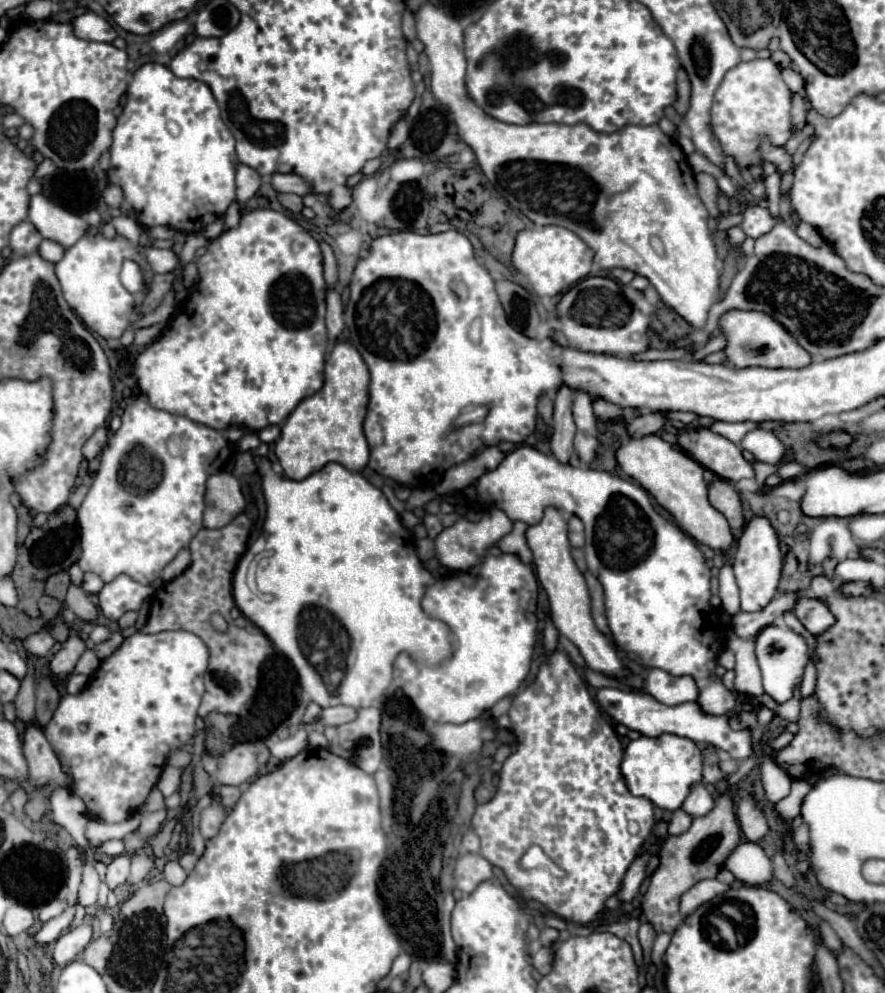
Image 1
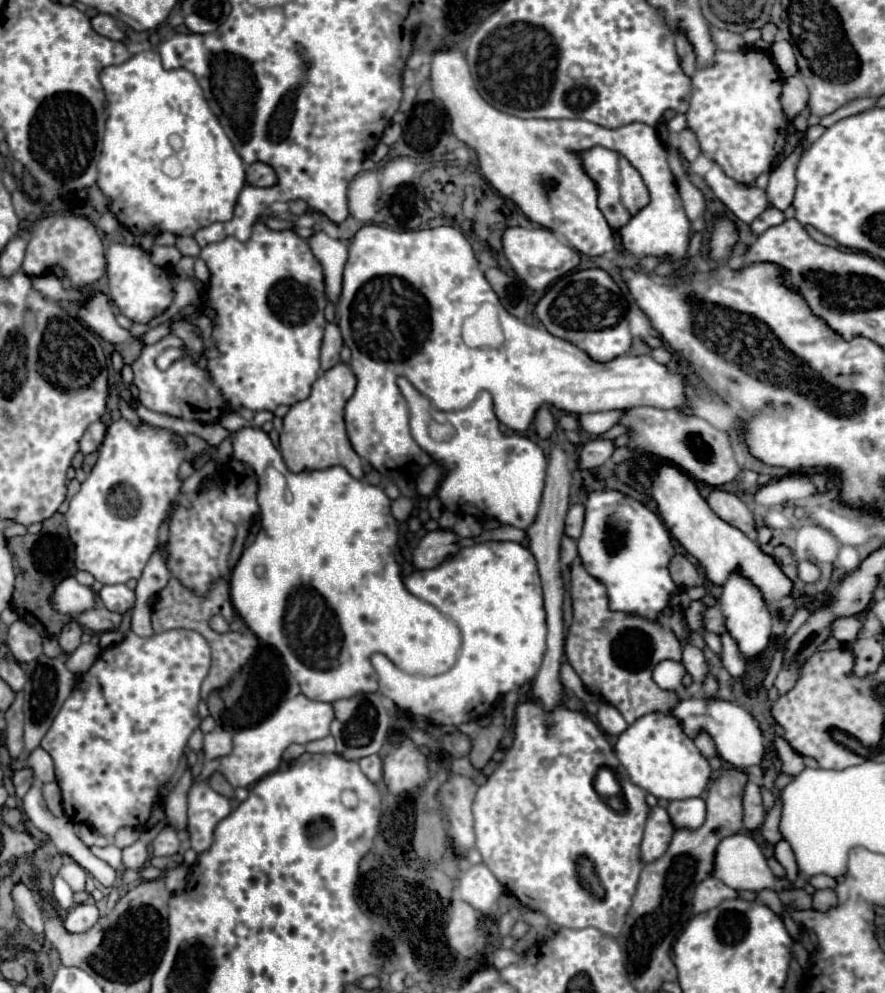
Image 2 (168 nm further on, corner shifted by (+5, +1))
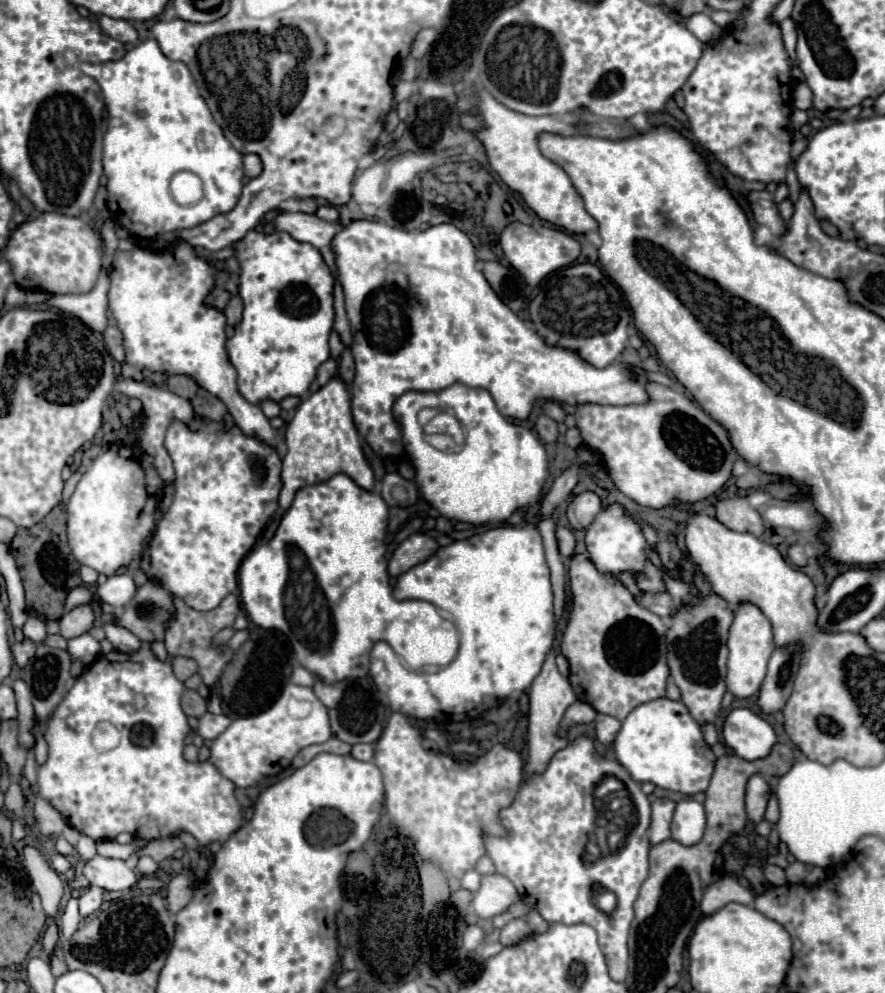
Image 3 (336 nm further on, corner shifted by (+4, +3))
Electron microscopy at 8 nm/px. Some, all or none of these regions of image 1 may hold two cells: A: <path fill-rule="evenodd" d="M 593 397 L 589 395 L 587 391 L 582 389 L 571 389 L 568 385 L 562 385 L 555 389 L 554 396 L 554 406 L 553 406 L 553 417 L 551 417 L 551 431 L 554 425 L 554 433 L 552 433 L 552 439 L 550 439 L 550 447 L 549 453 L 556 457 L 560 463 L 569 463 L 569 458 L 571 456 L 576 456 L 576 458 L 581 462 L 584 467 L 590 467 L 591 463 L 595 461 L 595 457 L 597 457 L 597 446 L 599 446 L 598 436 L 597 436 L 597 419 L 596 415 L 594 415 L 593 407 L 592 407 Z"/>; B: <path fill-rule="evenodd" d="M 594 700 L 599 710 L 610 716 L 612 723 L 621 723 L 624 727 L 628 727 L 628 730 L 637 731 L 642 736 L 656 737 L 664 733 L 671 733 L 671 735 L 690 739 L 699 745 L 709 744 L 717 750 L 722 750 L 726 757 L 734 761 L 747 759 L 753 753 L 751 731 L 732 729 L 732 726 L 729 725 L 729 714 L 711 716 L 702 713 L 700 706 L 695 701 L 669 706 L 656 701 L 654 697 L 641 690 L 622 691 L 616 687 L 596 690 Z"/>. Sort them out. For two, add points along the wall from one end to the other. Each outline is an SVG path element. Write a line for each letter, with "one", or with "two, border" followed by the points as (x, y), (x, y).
A: two, border (573, 390), (571, 411), (575, 425), (572, 439), (572, 451), (574, 454)
B: one

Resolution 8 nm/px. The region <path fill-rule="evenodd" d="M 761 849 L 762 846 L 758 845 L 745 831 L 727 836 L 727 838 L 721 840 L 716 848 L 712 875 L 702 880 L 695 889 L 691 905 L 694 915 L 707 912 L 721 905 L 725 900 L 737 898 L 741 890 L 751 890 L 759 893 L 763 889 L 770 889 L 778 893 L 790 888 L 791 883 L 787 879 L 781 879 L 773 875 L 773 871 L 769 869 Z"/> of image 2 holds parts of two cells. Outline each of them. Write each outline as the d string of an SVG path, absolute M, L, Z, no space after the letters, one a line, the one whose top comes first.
M743 831L733 834L733 836L727 836L727 838L721 840L716 848L712 875L721 880L721 883L725 883L726 886L738 892L751 890L759 893L763 889L770 889L778 893L790 888L791 883L787 879L773 875L773 871L769 869L761 849L762 846L758 845L748 832Z
M710 875L697 885L692 898L692 912L694 915L707 912L725 900L737 898L738 891L729 888L725 883L721 883L717 877Z

